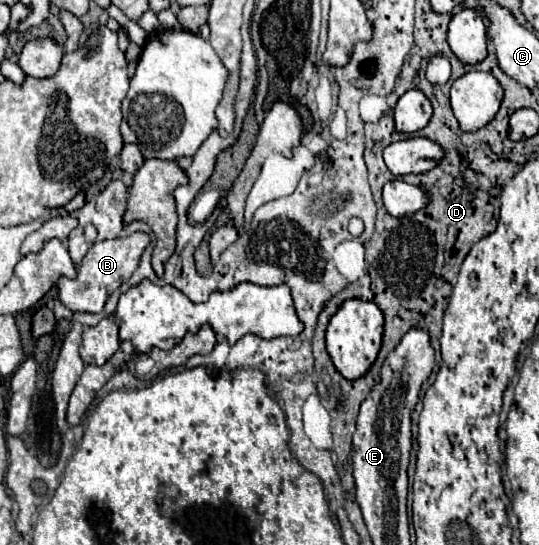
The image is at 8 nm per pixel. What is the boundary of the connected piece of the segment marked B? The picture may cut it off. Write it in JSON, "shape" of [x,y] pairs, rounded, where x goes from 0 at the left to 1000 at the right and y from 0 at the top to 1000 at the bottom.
{"shape":[[[249,426],[245,433],[234,433],[234,437],[178,444],[160,462],[160,470],[152,473],[152,481],[145,488],[145,506],[141,510],[119,510],[115,506],[108,514],[111,517],[108,521],[108,528],[111,528],[111,554],[122,565],[130,565],[134,572],[189,572],[200,543],[215,528],[223,528],[223,521],[241,514],[241,506],[256,492],[263,462],[267,462],[267,455],[275,448],[278,448],[278,433],[267,429],[267,426]]]}

